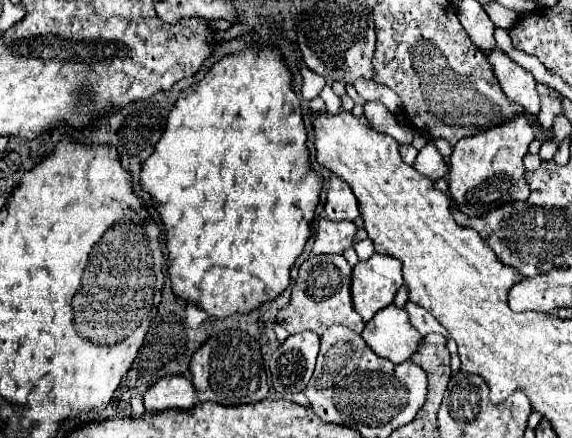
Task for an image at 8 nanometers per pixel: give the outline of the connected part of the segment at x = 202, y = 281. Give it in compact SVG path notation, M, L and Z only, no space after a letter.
M248 45L246 49L238 53L230 53L216 61L210 71L204 75L202 81L198 81L192 91L184 99L178 99L172 111L168 113L166 121L166 131L162 139L156 143L154 153L142 163L142 173L140 173L140 183L142 187L158 201L158 213L164 223L164 235L166 235L166 247L168 247L168 273L172 281L172 291L184 299L184 301L194 301L202 309L208 311L210 317L222 319L234 313L250 313L264 301L272 301L278 297L290 283L290 267L302 253L308 237L312 235L312 221L314 221L314 211L320 199L322 191L322 175L312 169L310 165L310 151L306 147L308 133L304 127L302 119L302 107L300 99L296 97L292 89L292 71L286 67L282 59L282 51L272 45Z

